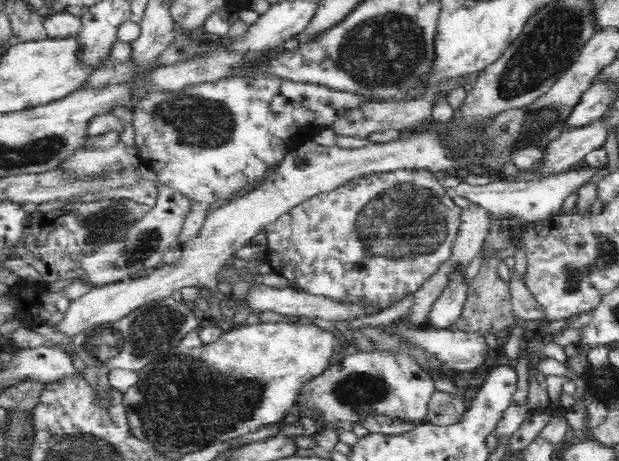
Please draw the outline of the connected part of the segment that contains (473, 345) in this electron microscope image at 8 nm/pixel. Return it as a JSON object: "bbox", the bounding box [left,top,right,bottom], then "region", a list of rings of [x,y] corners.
{"bbox":[396,324,492,370],"region":[[[403,324],[396,326],[398,335],[406,337],[408,341],[418,343],[424,352],[434,353],[444,362],[444,366],[454,370],[476,370],[482,366],[492,348],[488,346],[486,338],[477,332],[462,330],[407,330]]]}

